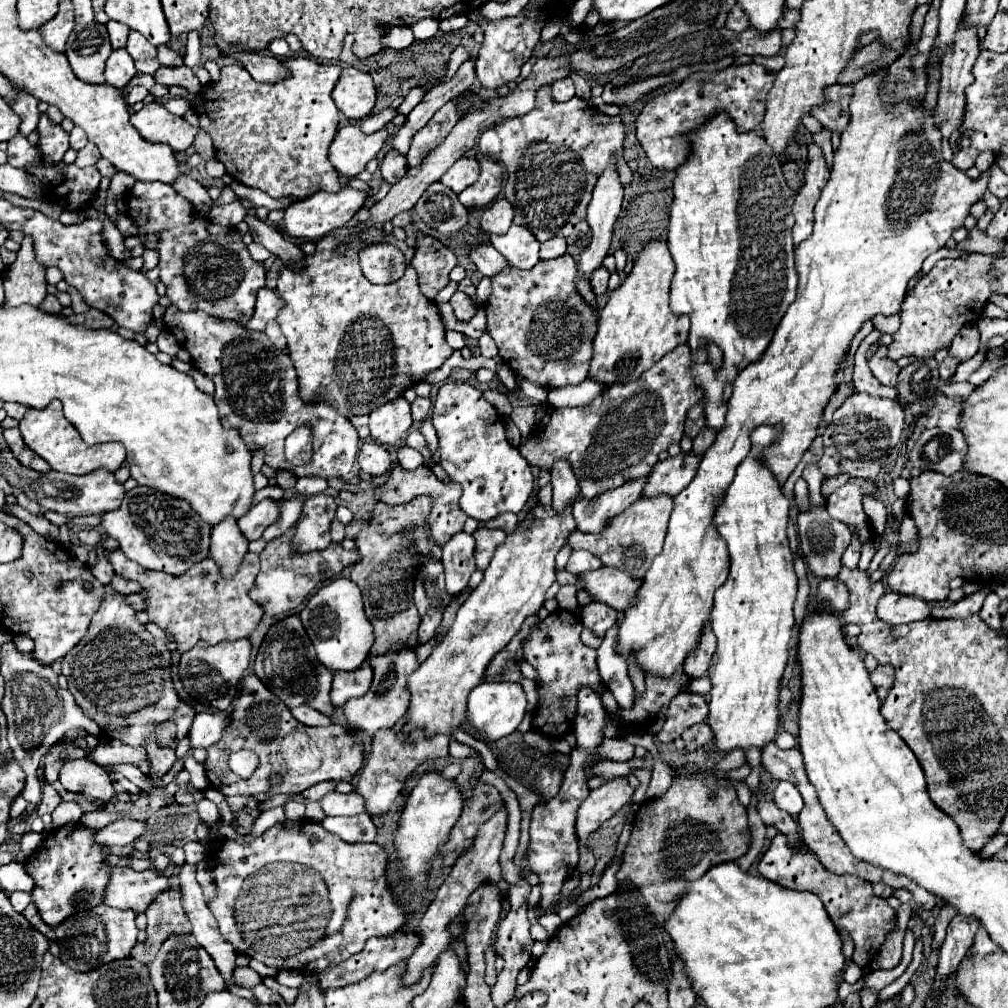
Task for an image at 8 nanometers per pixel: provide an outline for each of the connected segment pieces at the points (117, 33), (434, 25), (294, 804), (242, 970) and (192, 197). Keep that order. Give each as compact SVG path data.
M109 21L107 25L107 33L109 33L109 39L111 39L111 45L117 49L117 47L125 47L125 39L129 35L129 27L125 27L123 23L117 23L117 21Z
M421 19L413 25L409 25L409 29L413 31L415 39L431 39L439 31L439 21L437 19Z
M289 801L287 805L285 805L285 815L287 815L287 819L301 819L301 815L303 815L303 809L305 809L305 801L303 803L299 803L299 801Z
M237 967L237 969L233 971L233 983L235 983L237 987L247 987L247 989L251 989L251 987L255 987L259 981L261 981L261 977L259 977L253 969L249 969L249 967Z
M179 177L177 183L173 183L173 187L183 197L187 197L193 205L207 205L209 207L209 203L213 203L211 197L209 197L209 193L207 193L207 189L199 181L195 181L191 177Z

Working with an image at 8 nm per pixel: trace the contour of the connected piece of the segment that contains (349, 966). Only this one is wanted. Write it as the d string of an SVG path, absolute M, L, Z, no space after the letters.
M393 933L393 935L387 935L387 937L373 937L373 939L367 939L363 951L351 955L349 959L341 961L339 965L331 965L327 967L321 975L319 975L319 985L321 989L329 989L329 987L345 987L345 985L353 985L353 983L359 983L361 979L365 979L369 973L373 971L385 971L389 969L391 965L407 959L411 953L413 953L413 947L417 947L417 935L413 933Z

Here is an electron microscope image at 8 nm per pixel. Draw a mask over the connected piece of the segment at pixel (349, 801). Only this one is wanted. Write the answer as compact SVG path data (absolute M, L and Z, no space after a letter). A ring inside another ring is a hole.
M327 793L325 797L319 799L319 805L323 809L323 813L327 817L335 817L335 815L359 815L361 811L365 811L365 805L361 803L359 795L353 793Z

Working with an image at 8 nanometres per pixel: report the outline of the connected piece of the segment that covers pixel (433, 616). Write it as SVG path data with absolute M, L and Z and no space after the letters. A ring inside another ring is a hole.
M429 611L429 615L425 615L421 619L421 625L419 625L419 643L421 645L425 645L433 637L437 625L441 623L441 615L443 615L443 611Z

